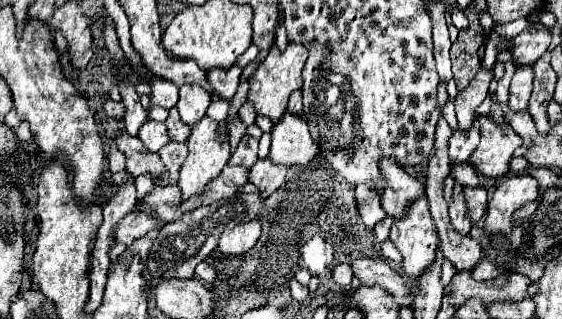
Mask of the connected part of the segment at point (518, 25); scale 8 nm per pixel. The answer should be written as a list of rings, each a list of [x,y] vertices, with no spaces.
[[[518,18],[515,21],[495,26],[495,30],[497,34],[504,36],[506,40],[509,40],[515,38],[529,26],[531,26],[531,24],[526,18]]]

